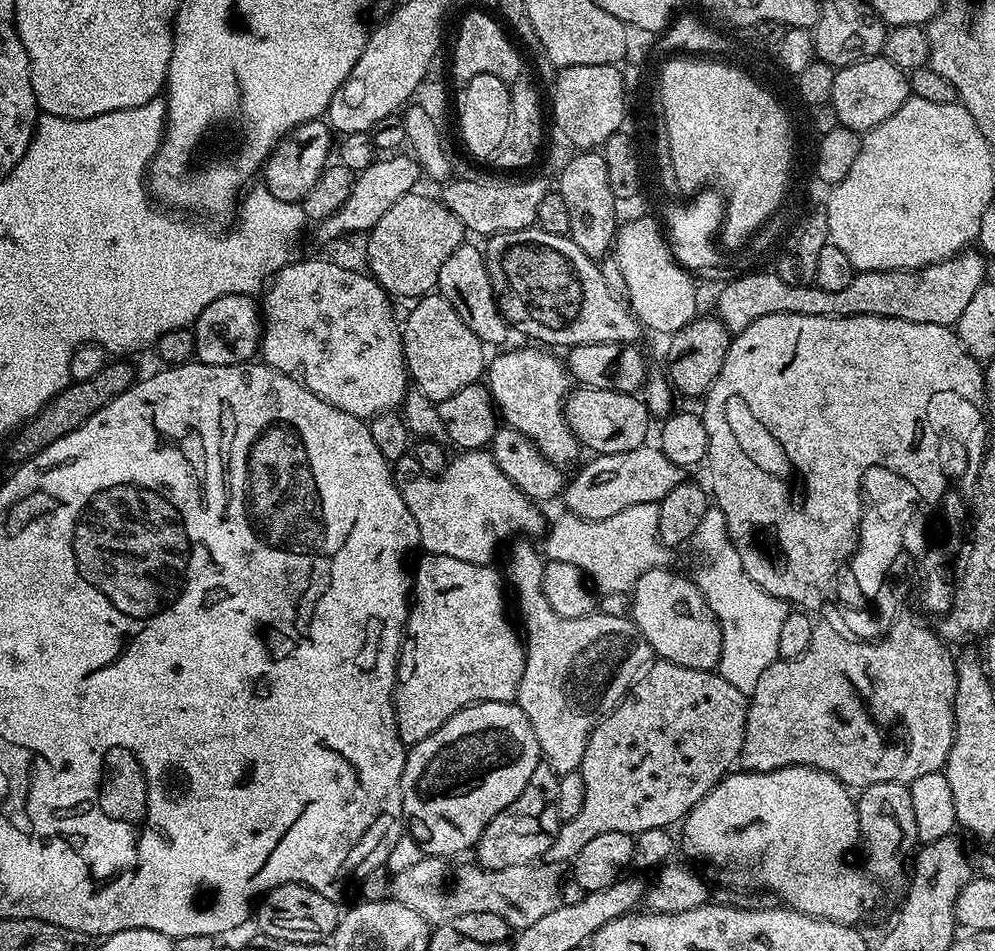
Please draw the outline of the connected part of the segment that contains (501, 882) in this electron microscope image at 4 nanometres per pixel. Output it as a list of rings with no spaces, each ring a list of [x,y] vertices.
[[[430,856],[427,858],[419,858],[413,864],[408,864],[400,873],[395,873],[392,876],[392,890],[390,893],[391,899],[402,902],[402,906],[410,906],[410,910],[414,910],[417,914],[422,914],[422,918],[428,920],[429,925],[435,926],[442,923],[444,920],[450,918],[458,918],[458,914],[474,914],[475,912],[493,912],[502,918],[506,918],[506,922],[514,930],[519,930],[530,926],[538,918],[543,918],[545,914],[550,914],[550,910],[554,910],[561,903],[561,885],[566,879],[566,868],[563,864],[545,864],[543,862],[533,862],[530,864],[523,864],[522,866],[506,866],[506,870],[490,870],[489,868],[482,868],[475,863],[456,864],[460,862],[453,862],[448,858],[441,858],[438,856]]]

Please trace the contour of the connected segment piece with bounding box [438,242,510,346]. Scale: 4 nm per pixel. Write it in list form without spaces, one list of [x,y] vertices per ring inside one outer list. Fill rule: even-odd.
[[[471,242],[460,245],[446,262],[442,262],[442,270],[438,277],[439,295],[445,296],[454,306],[454,310],[470,326],[470,330],[485,345],[500,344],[510,331],[504,316],[500,312],[500,305],[496,302],[496,294],[492,291],[492,280],[488,277],[488,268],[484,265],[484,253],[479,247],[475,248]]]

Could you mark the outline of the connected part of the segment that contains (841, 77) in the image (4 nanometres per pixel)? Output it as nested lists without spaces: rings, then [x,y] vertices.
[[[883,55],[871,56],[869,60],[859,60],[857,64],[851,64],[839,69],[834,78],[834,90],[832,91],[831,104],[838,114],[840,124],[845,128],[852,128],[861,134],[867,134],[877,128],[882,122],[886,122],[902,105],[910,99],[909,77],[894,62],[885,60]]]

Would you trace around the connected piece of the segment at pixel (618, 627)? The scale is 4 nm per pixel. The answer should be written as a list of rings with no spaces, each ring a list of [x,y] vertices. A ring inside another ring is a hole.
[[[528,538],[513,539],[511,544],[506,580],[510,585],[511,595],[512,592],[516,595],[516,604],[520,607],[519,623],[522,625],[524,641],[524,669],[515,703],[526,714],[530,726],[534,726],[534,738],[538,738],[543,763],[550,765],[558,774],[575,772],[584,757],[588,736],[596,728],[597,722],[624,698],[628,687],[644,671],[654,653],[642,630],[638,630],[638,626],[627,615],[615,616],[612,612],[600,612],[601,610],[594,610],[589,616],[578,618],[562,618],[562,614],[554,614],[540,585],[546,563],[541,549],[537,545],[535,548],[532,545],[535,543]]]

